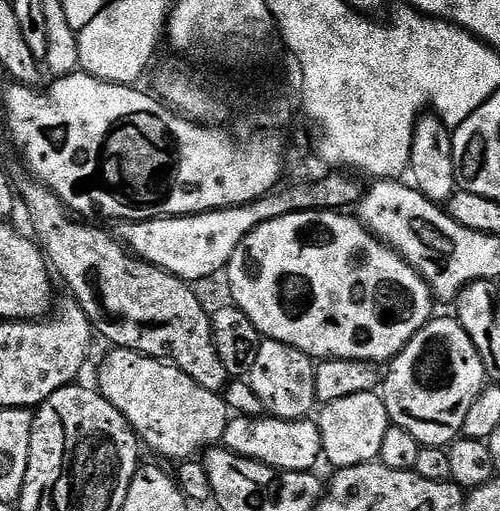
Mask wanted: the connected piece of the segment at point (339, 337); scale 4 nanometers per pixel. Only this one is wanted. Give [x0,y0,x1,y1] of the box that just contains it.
[224,209,436,365]

